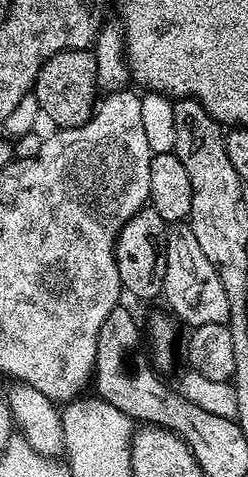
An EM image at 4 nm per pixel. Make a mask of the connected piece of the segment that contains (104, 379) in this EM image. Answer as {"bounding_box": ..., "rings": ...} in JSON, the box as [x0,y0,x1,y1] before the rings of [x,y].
{"bounding_box":[92,303,194,438],"rings":[[[119,303],[112,311],[108,311],[108,315],[100,327],[100,339],[96,339],[96,363],[94,364],[92,389],[98,392],[95,393],[97,400],[105,401],[106,404],[124,411],[124,415],[128,415],[135,422],[169,429],[170,432],[176,433],[182,438],[186,434],[186,429],[194,429],[194,404],[188,401],[177,388],[169,389],[157,377],[159,374],[156,372],[155,366],[151,364],[144,352],[143,341],[143,330],[140,325],[138,329],[138,321],[126,303]]]}

